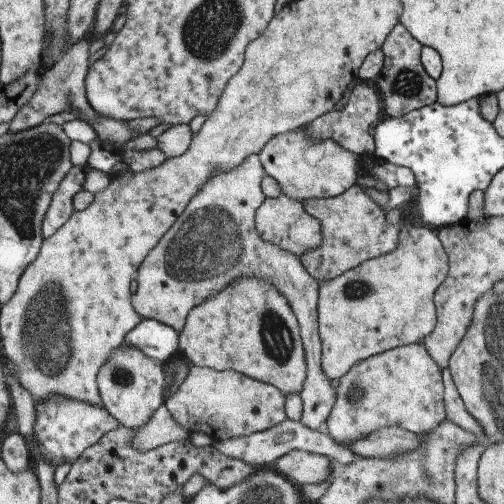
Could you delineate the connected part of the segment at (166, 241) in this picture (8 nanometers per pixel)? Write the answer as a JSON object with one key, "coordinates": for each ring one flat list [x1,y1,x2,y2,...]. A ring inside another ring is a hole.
{"coordinates":[[257,155,248,156,240,166,228,172,216,172,210,176,208,184,200,188,200,192,190,200,184,213,172,224,172,228,156,244,152,251,137,271,136,281,138,287,136,293,131,296,132,306,142,319,155,319,158,322,174,328,179,334,184,329,186,318,190,310,198,304,202,304,208,296,218,294,222,288,226,288,232,280,244,276,254,276,270,281,278,292,282,292,288,298,288,304,292,306,292,312,300,324,300,333,303,341,303,350,306,358,307,376,304,380,300,398,302,398,303,412,300,420,310,430,325,431,326,420,332,412,332,406,336,402,337,388,332,387,332,380,322,370,322,344,319,336,318,298,319,284,302,265,302,260,294,256,292,252,282,250,262,240,256,230,255,215,262,207,266,196,262,192,262,180,266,177,266,170]]}

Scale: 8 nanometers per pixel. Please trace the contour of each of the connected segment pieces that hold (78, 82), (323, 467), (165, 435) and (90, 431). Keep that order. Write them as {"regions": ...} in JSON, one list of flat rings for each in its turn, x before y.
{"regions":[[[82,38,79,42,72,44,71,48,66,50,58,67,55,67,51,73,46,74,42,78,42,82,38,84,36,92,32,94,32,98,28,100,28,104,24,104,10,124,9,132,22,132,42,124,46,118,60,114,60,112,69,112,74,110,82,110,82,114,88,116,88,112,92,112,92,106,86,100,86,92,84,80,86,79,86,72,89,63,89,48,90,42]],[[292,450,282,456,272,468,288,478,298,488,304,484,322,484,330,478,335,462,326,456]],[[163,403,144,426,134,429,132,448,138,452,150,452,171,441,187,440,189,436,188,431,174,422]],[[52,396,50,400,35,400,35,404,34,444,40,456,48,460,52,466,60,467,64,462,72,465,84,450,97,444,109,431,120,427,103,406,92,406,64,396]]]}

